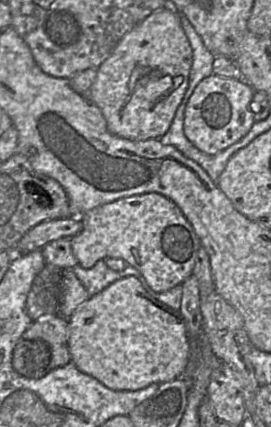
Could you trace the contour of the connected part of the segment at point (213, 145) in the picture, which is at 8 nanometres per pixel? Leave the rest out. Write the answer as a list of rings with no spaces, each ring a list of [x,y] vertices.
[[[211,74],[199,82],[184,111],[184,134],[200,151],[215,155],[245,137],[254,124],[250,104],[255,90],[243,79]]]

